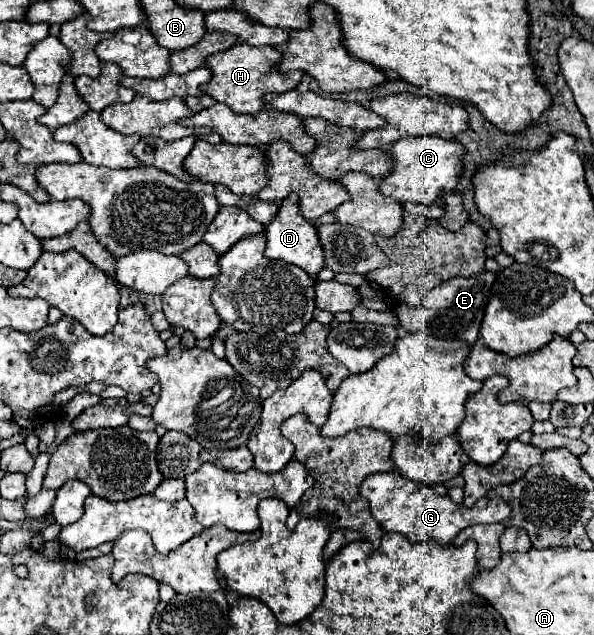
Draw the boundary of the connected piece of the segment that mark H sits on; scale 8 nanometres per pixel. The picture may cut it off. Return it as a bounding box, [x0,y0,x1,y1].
[201,43,303,113]

